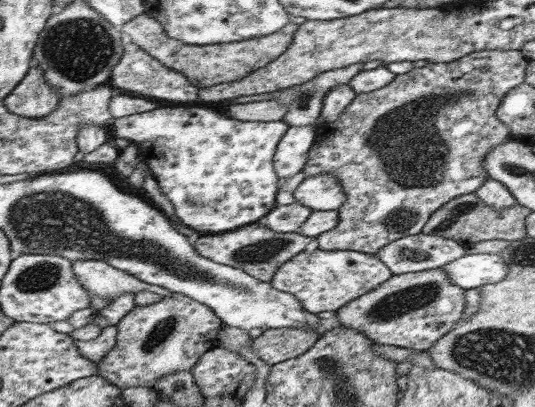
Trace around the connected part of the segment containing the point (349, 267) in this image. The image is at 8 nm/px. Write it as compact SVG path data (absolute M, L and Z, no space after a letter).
M313 247L280 265L269 284L281 292L293 294L308 313L317 314L342 308L348 301L363 296L390 276L391 270L372 254L360 253L358 250L322 250Z

